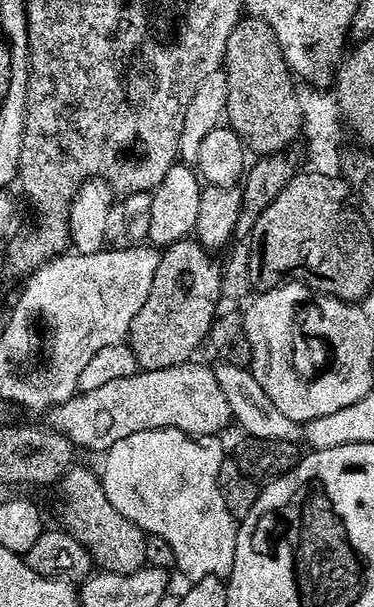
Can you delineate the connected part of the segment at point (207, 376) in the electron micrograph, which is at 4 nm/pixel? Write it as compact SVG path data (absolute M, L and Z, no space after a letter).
M197 361L179 363L166 369L154 369L153 371L140 371L130 377L122 377L118 381L110 381L107 385L101 385L98 389L80 391L51 408L47 412L47 426L57 431L59 435L65 435L71 441L73 448L85 447L88 451L103 453L109 447L113 447L122 437L130 437L130 433L142 433L154 429L166 429L173 427L179 431L185 431L188 435L215 436L216 431L223 429L227 423L233 422L230 413L230 405L226 401L226 395L216 380L215 370L211 366L203 367Z

